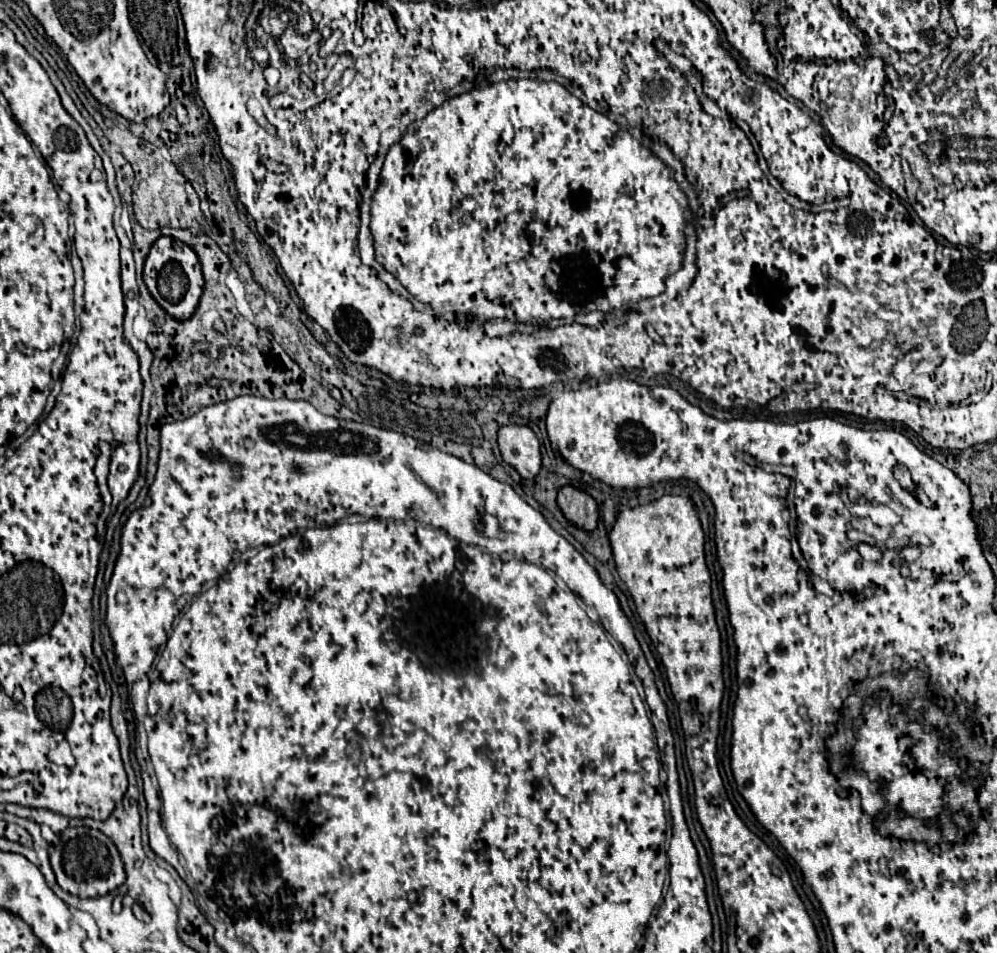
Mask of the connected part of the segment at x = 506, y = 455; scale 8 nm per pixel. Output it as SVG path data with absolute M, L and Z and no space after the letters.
M501 426L497 434L497 444L503 460L513 466L523 478L537 476L541 468L539 440L529 426Z

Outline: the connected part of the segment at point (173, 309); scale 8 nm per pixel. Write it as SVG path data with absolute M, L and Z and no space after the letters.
M159 236L145 258L143 268L143 280L151 292L151 296L163 306L171 316L185 320L195 312L199 296L203 292L203 276L201 276L201 264L193 248L183 244L181 240L175 240L171 236Z

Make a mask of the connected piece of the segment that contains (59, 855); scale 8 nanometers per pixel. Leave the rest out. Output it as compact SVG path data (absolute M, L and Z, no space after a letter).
M67 828L59 834L59 844L49 848L49 860L57 876L57 884L79 898L95 898L115 892L125 882L123 860L103 832L93 828Z

